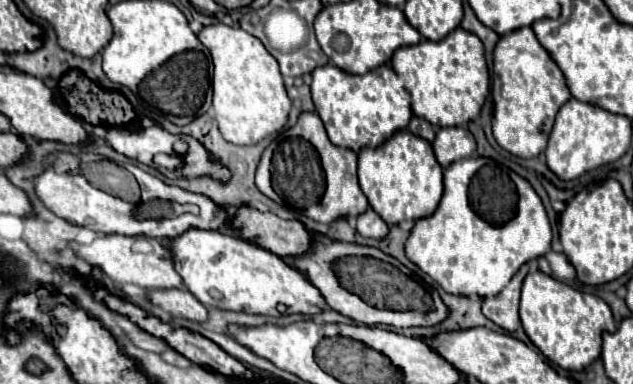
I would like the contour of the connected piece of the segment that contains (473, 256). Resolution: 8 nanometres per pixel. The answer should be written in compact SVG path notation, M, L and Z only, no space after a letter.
M469 157L451 163L443 173L445 191L441 203L437 205L433 215L421 217L415 221L411 235L405 243L407 257L425 271L431 279L435 279L447 293L455 295L497 295L509 277L517 273L517 269L533 259L551 251L551 225L545 213L545 207L531 187L527 179L507 169L505 165L485 159L485 157Z

